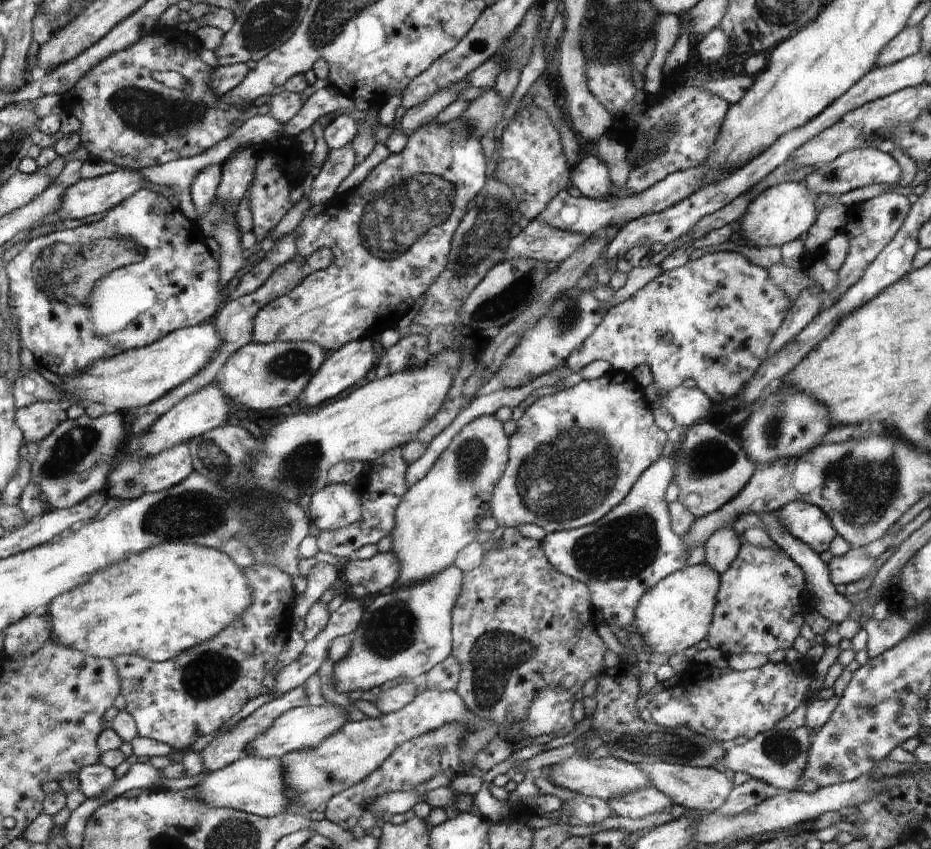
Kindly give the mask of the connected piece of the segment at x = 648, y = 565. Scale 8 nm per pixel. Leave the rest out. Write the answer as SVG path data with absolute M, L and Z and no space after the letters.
M660 458L642 472L626 500L598 523L547 534L542 541L546 557L557 572L589 586L594 605L607 625L621 629L632 625L646 592L688 566L688 546L674 532L672 516L664 500L672 478L674 466L668 458Z

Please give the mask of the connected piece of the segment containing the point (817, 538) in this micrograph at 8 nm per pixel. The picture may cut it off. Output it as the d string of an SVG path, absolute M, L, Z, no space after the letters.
M794 501L786 504L777 514L791 536L818 554L829 550L830 542L837 539L837 530L833 528L828 514L816 505Z

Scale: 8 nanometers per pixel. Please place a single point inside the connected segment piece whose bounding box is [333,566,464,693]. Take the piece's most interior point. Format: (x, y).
(402, 634)

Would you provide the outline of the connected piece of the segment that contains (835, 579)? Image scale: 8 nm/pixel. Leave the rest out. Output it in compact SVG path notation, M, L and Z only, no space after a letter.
M852 547L845 556L833 557L827 564L832 583L848 585L873 574L876 560L863 547Z

